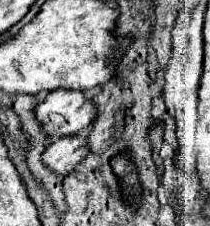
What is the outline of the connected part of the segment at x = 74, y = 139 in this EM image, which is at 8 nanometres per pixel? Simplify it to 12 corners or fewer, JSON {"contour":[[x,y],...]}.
{"contour":[[83,136],[53,140],[43,164],[67,176],[87,154]]}

